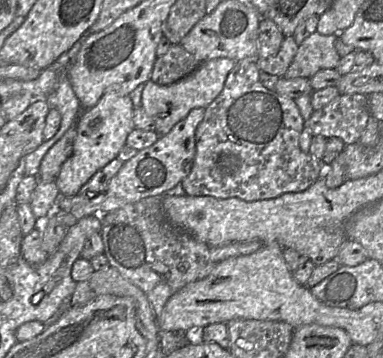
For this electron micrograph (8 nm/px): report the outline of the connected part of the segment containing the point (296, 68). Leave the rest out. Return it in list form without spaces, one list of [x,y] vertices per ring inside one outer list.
[[[317,32],[299,44],[297,53],[284,74],[284,78],[311,78],[322,69],[336,69],[340,56],[335,49],[337,36]]]

